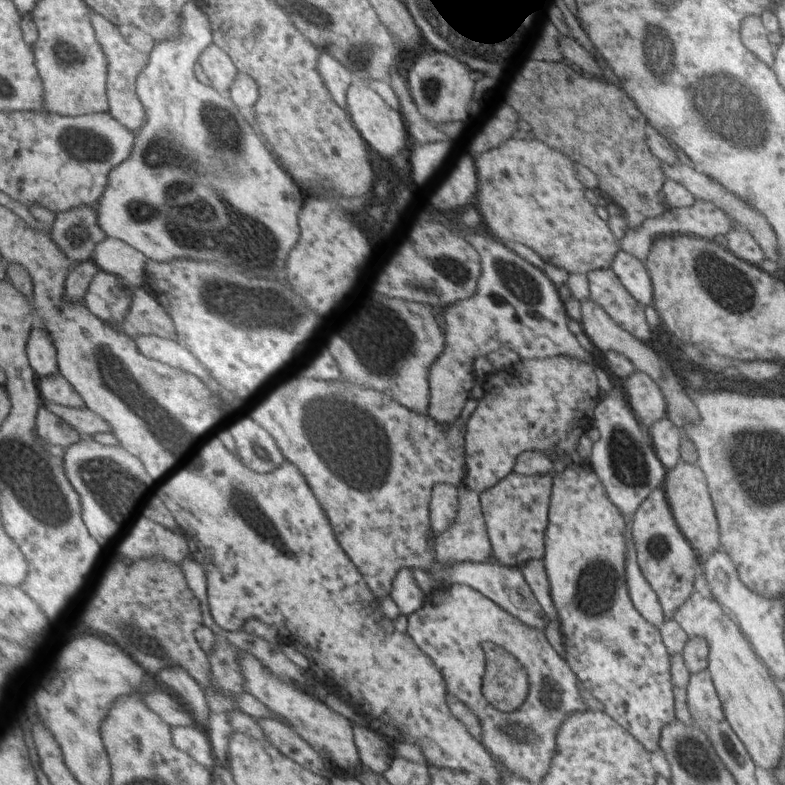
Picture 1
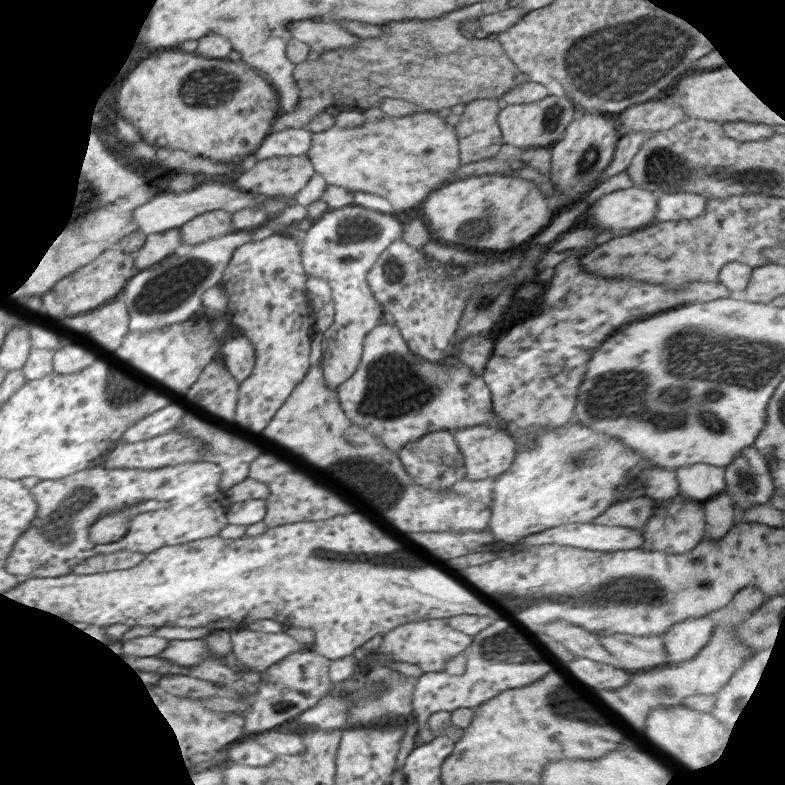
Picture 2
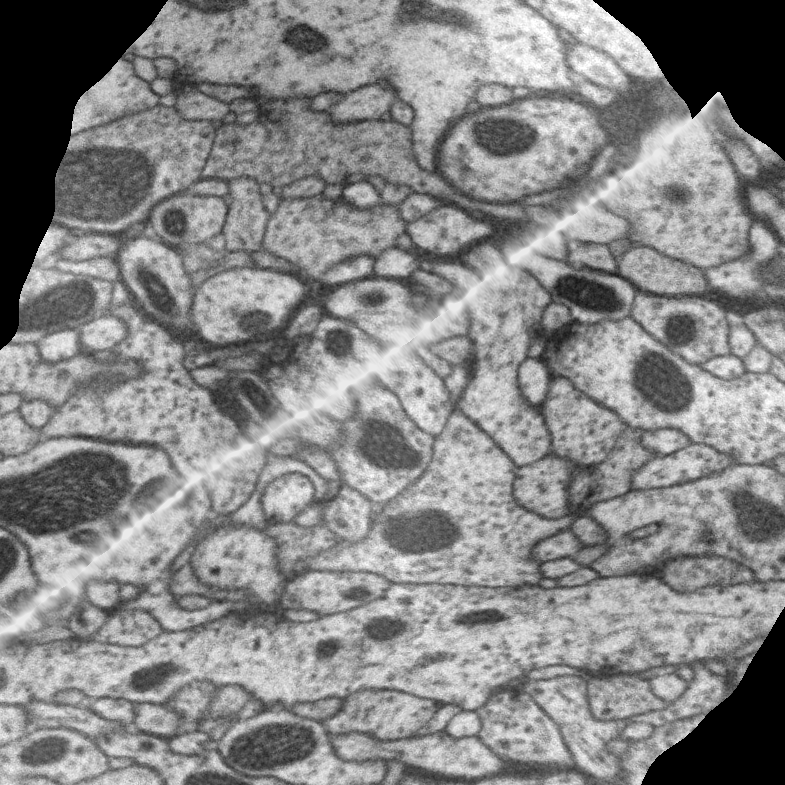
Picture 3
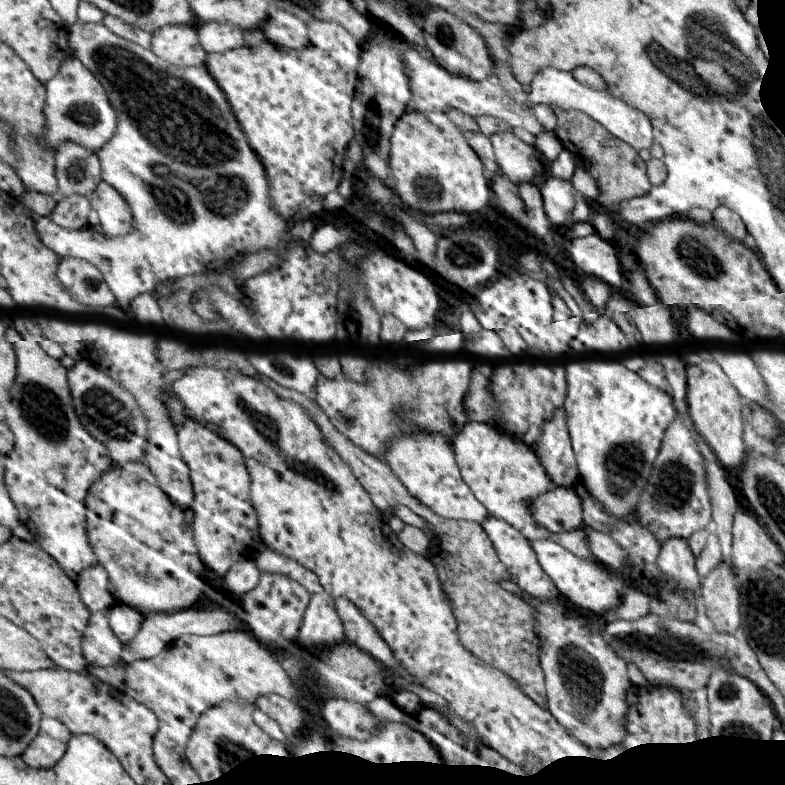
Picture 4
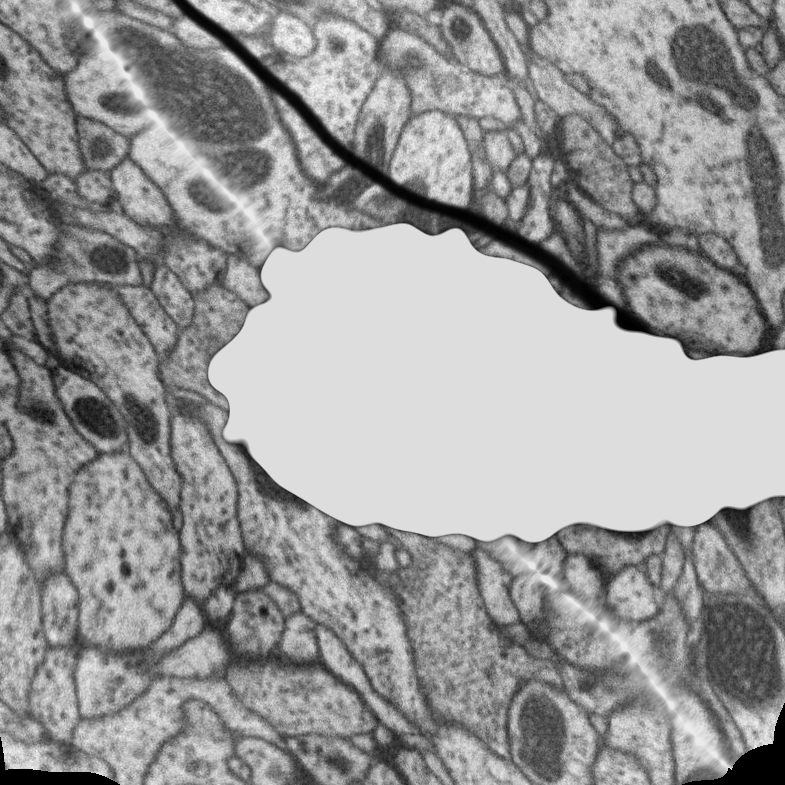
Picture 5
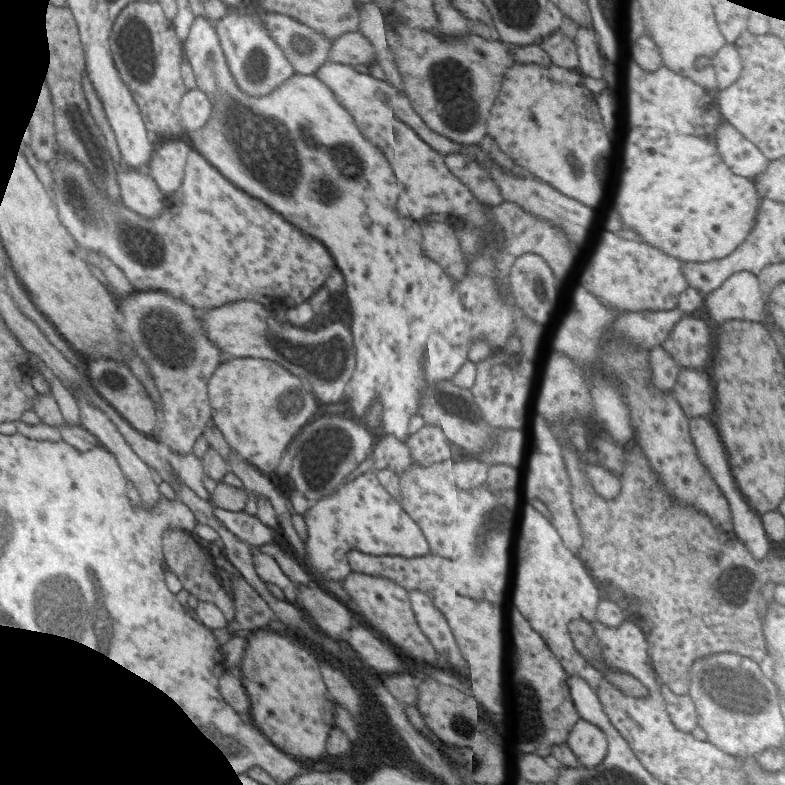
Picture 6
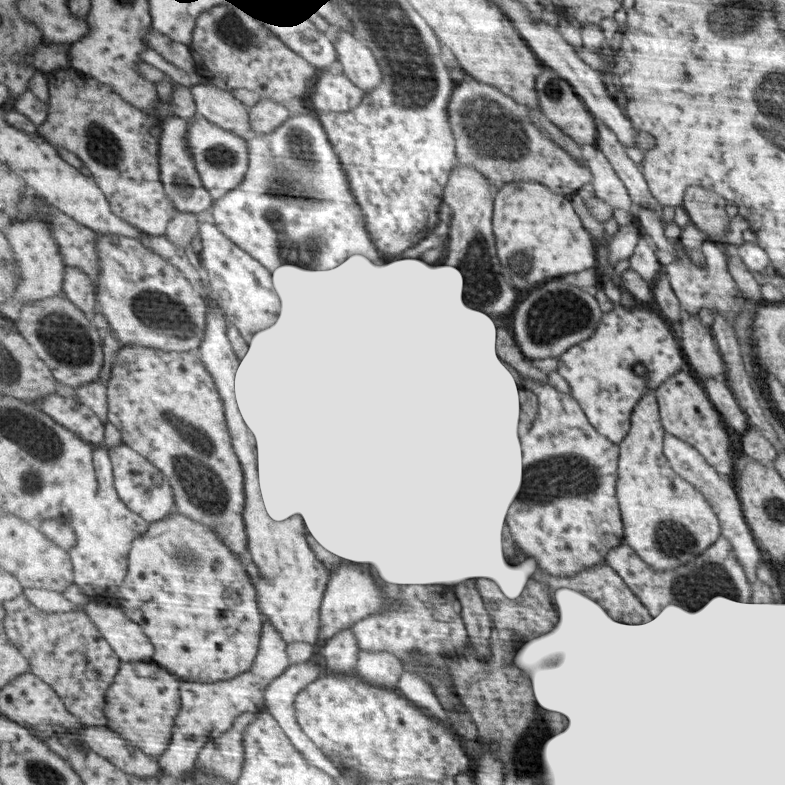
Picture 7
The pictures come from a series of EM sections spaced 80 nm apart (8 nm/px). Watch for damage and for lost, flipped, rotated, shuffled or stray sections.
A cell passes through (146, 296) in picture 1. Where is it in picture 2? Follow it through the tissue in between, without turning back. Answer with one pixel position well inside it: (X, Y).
(637, 511)

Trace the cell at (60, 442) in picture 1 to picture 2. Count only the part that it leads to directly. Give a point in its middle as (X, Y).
(596, 674)

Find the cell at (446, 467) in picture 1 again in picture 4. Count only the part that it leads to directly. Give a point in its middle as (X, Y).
(436, 398)

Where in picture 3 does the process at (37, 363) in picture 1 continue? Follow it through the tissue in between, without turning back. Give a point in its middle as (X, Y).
(116, 707)

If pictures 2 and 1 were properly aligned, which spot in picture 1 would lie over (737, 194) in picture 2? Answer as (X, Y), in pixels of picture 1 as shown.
(289, 23)

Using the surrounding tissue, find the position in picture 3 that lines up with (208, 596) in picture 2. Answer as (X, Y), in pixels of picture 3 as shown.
(606, 637)

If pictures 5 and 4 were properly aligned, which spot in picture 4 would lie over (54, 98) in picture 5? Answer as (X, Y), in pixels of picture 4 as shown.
(39, 109)

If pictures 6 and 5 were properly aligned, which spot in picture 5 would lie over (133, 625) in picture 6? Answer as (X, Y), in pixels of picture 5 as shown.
(687, 128)

